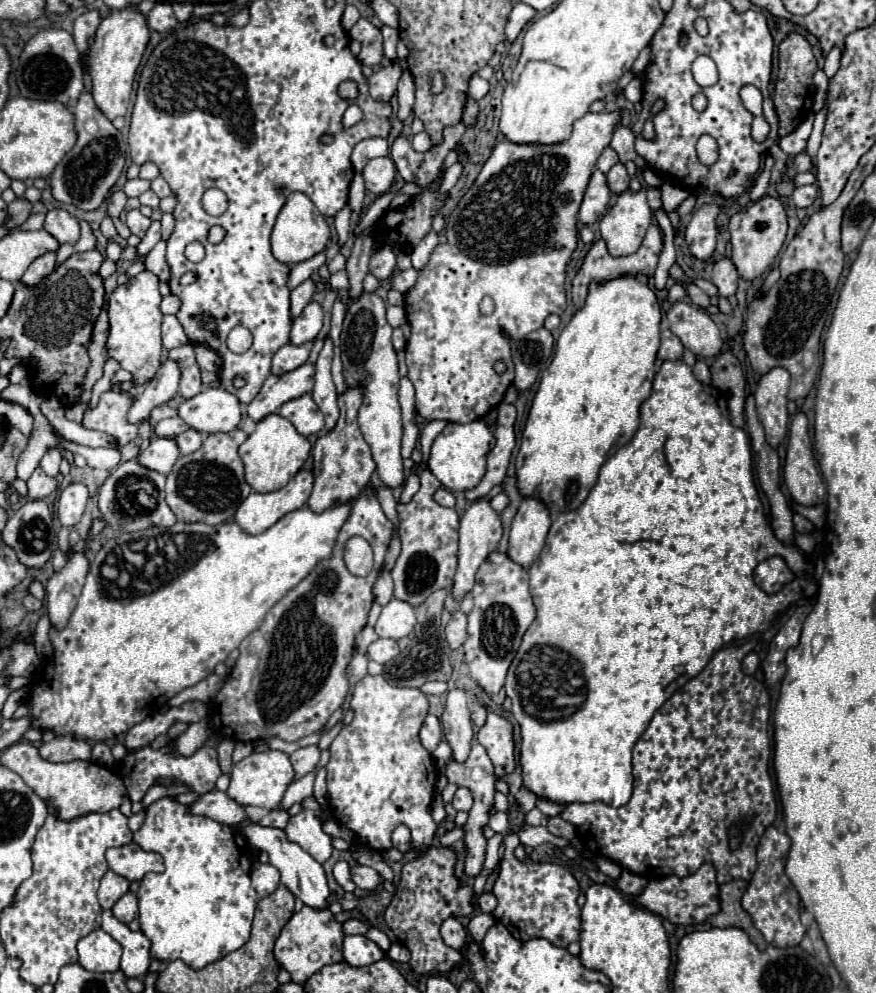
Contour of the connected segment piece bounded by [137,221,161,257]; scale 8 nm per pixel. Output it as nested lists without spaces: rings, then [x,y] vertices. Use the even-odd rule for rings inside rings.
[[[153,221],[151,223],[151,227],[147,229],[147,233],[145,233],[145,237],[141,239],[141,243],[137,245],[137,251],[139,251],[139,255],[141,257],[145,257],[157,243],[161,241],[161,223],[159,221]]]

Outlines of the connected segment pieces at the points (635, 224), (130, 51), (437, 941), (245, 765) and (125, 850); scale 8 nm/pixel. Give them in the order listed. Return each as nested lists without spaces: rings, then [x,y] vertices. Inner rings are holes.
[[[645,189],[639,193],[625,191],[615,205],[603,215],[599,231],[607,243],[607,251],[615,257],[633,255],[645,237],[647,227],[653,221],[653,213],[647,205]]]
[[[137,5],[111,11],[99,25],[95,43],[91,47],[91,53],[87,57],[87,67],[93,79],[93,99],[97,107],[113,121],[119,115],[127,113],[131,91],[133,91],[133,79],[135,71],[141,63],[141,57],[145,53],[145,47],[149,43],[151,31],[147,27],[147,17],[137,11]]]
[[[449,847],[427,849],[423,853],[411,855],[403,865],[401,881],[397,885],[395,897],[385,909],[385,923],[397,935],[397,939],[411,951],[411,969],[423,975],[447,973],[453,965],[461,963],[461,953],[447,947],[439,935],[439,925],[447,917],[465,917],[473,913],[473,889],[459,887],[453,875],[455,853]]]
[[[267,749],[261,753],[251,753],[249,757],[245,757],[233,765],[231,785],[227,789],[227,795],[243,807],[257,805],[257,807],[265,807],[265,809],[277,809],[283,799],[283,793],[291,781],[293,781],[293,767],[289,763],[289,755],[283,751]]]
[[[137,843],[107,849],[109,869],[127,881],[141,881],[147,873],[163,871],[163,857],[155,851],[143,851]]]

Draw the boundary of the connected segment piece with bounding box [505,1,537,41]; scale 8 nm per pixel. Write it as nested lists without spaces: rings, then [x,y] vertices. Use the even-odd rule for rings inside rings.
[[[517,1],[515,7],[513,7],[513,11],[511,11],[511,15],[509,15],[507,27],[505,27],[507,41],[513,41],[513,39],[519,35],[519,31],[521,31],[535,15],[537,15],[537,11],[535,11],[531,5],[527,5],[527,3],[523,3],[523,1]]]

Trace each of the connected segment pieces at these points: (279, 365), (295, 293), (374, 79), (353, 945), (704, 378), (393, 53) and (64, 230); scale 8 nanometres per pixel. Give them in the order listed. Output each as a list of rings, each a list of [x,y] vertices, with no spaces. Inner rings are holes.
[[[293,343],[283,345],[283,347],[273,355],[271,373],[281,375],[281,373],[287,373],[287,371],[293,371],[293,369],[301,367],[301,365],[307,361],[307,357],[309,357],[311,347],[313,347],[313,343],[303,343],[303,345],[299,345],[299,347],[295,347]]]
[[[311,279],[303,281],[299,287],[295,287],[291,291],[291,315],[293,317],[299,317],[301,315],[303,307],[311,301],[313,293],[315,293],[315,283]]]
[[[393,61],[391,65],[379,69],[377,73],[373,73],[367,83],[369,83],[369,91],[371,91],[371,97],[375,101],[381,101],[381,103],[387,103],[393,93],[397,91],[397,83],[399,83],[399,77],[401,77],[401,67],[397,61]]]
[[[351,935],[343,941],[343,957],[353,967],[371,965],[375,961],[381,961],[385,953],[379,949],[377,943],[369,941],[365,935]]]
[[[697,359],[697,363],[693,365],[693,371],[695,371],[695,377],[701,381],[701,383],[711,383],[711,373],[709,373],[709,365],[705,363],[705,359]]]
[[[387,25],[381,27],[381,33],[383,33],[383,55],[393,61],[397,57],[397,39],[399,39],[399,33],[397,33],[397,29],[387,27]]]
[[[53,209],[47,213],[45,231],[51,233],[59,243],[75,245],[79,241],[79,223],[65,209]]]

